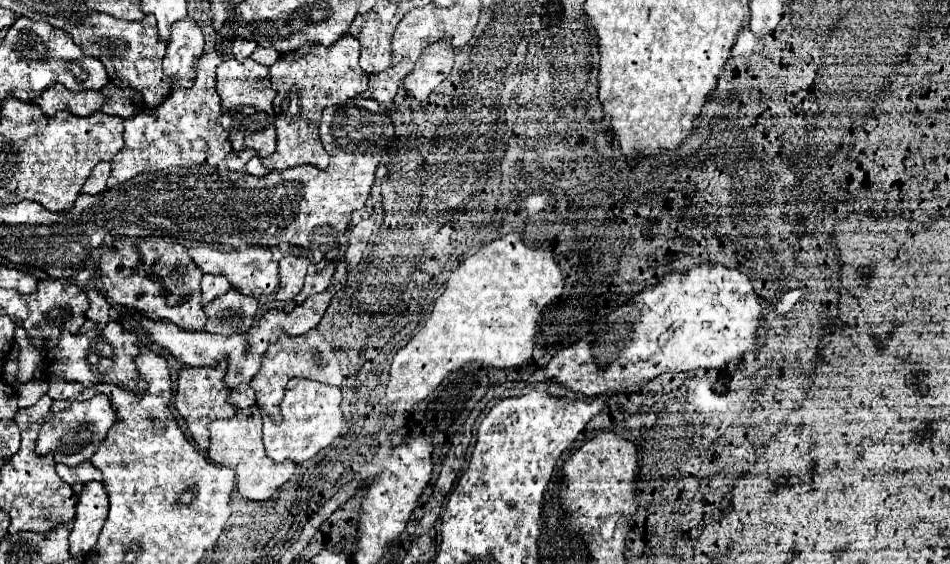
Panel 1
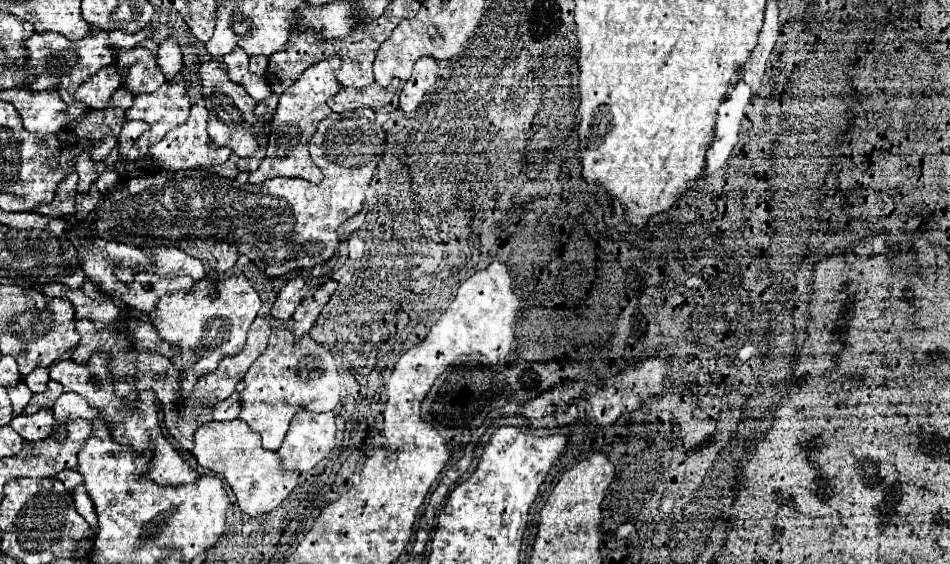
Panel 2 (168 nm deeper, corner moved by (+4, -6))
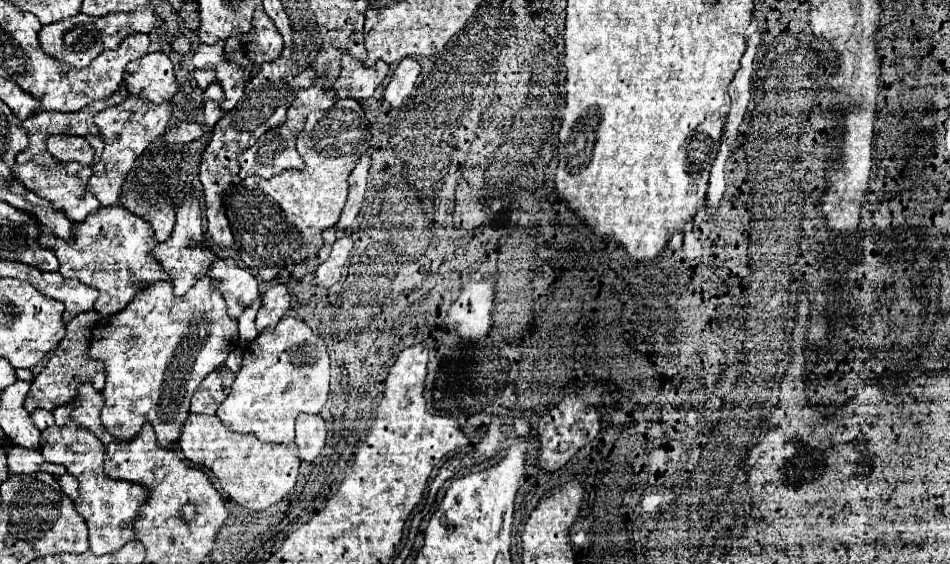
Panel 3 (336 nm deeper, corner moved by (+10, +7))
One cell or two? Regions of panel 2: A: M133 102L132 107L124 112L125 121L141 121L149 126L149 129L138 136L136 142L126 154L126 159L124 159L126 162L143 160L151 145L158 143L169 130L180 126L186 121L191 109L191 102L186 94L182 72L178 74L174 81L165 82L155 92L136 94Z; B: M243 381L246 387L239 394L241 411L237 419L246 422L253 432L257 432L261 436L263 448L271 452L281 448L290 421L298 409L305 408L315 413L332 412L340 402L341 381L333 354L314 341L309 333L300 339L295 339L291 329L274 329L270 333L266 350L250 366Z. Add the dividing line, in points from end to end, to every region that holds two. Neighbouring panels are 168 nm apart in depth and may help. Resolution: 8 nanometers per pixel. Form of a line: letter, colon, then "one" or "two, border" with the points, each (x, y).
A: one
B: one

